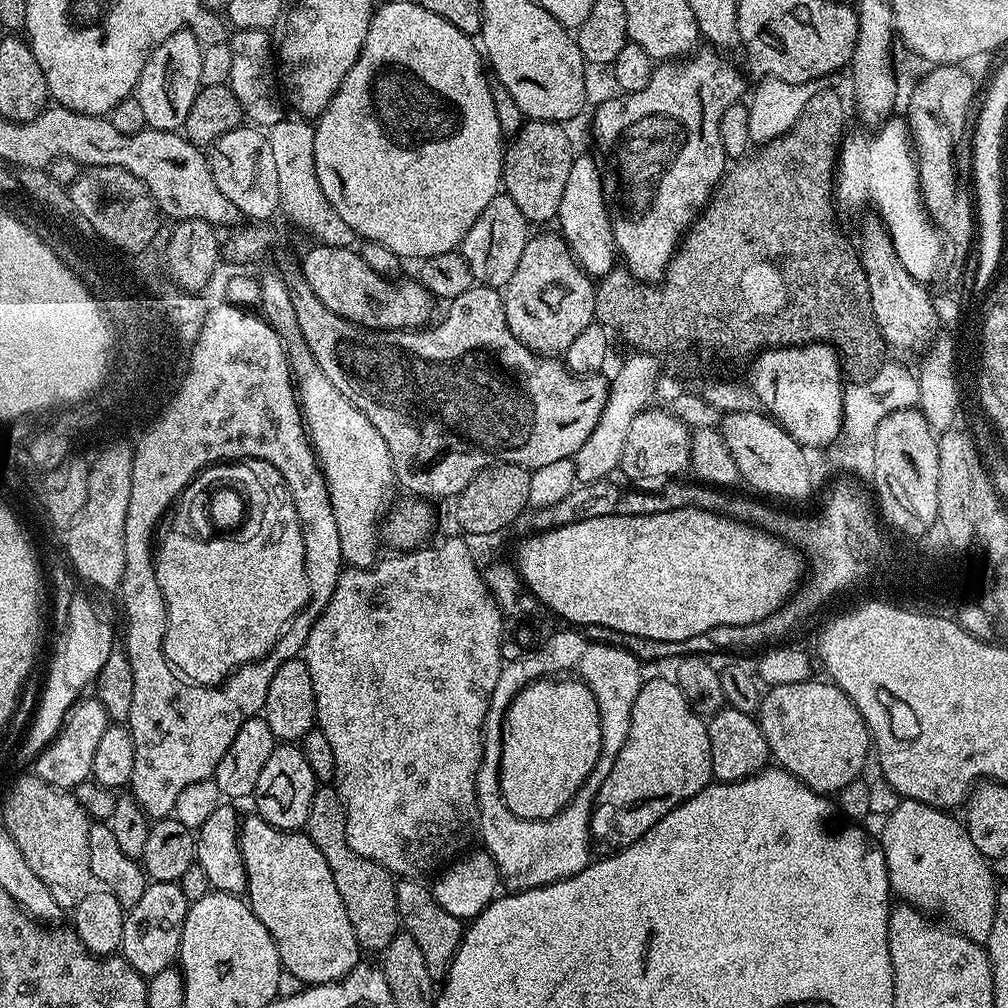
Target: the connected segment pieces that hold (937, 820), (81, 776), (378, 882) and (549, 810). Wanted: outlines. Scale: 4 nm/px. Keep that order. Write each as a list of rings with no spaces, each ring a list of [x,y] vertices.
[[[901,799],[896,803],[898,804],[895,806],[882,828],[882,841],[880,841],[880,847],[884,852],[884,860],[887,862],[889,889],[895,895],[897,893],[901,901],[909,903],[912,907],[918,908],[924,912],[931,912],[930,910],[932,910],[942,914],[945,917],[942,918],[947,921],[955,931],[963,933],[964,936],[970,937],[971,940],[976,943],[987,943],[990,930],[993,929],[994,914],[996,913],[997,904],[996,893],[998,891],[998,882],[995,875],[992,873],[991,863],[987,860],[987,857],[974,846],[974,842],[970,840],[967,827],[961,821],[959,823],[952,817],[955,815],[952,815],[949,811],[931,807],[928,803],[918,802],[916,799]]]
[[[81,698],[69,708],[60,732],[53,738],[48,747],[42,749],[34,761],[34,774],[55,788],[73,790],[92,775],[94,754],[97,753],[98,742],[106,733],[110,721],[106,714],[106,706],[95,698]]]
[[[317,787],[314,802],[310,806],[306,834],[312,839],[314,846],[318,846],[322,858],[326,858],[330,874],[334,874],[334,886],[338,886],[338,894],[342,894],[342,906],[346,906],[350,926],[354,928],[361,949],[383,950],[397,932],[401,931],[396,901],[396,880],[392,873],[378,862],[362,858],[362,854],[354,854],[354,850],[350,850],[350,842],[346,842],[344,804],[340,801],[335,787]]]
[[[560,676],[527,684],[507,708],[501,728],[499,788],[504,805],[523,820],[548,820],[556,816],[588,780],[602,748],[600,711],[584,681]]]

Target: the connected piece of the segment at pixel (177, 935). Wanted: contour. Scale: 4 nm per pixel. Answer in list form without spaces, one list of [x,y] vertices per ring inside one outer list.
[[[152,882],[134,902],[134,906],[127,909],[124,914],[124,927],[122,929],[122,940],[119,951],[122,953],[124,961],[145,978],[158,974],[161,970],[173,967],[177,963],[180,954],[180,943],[182,942],[182,930],[186,926],[186,914],[190,901],[186,894],[182,894],[179,883],[176,882]]]

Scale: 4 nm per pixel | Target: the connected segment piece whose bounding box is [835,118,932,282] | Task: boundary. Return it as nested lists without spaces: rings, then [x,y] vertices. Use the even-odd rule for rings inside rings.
[[[896,119],[883,121],[869,135],[856,132],[843,137],[835,171],[836,203],[841,209],[873,204],[902,266],[915,280],[927,282],[932,279],[928,275],[932,265],[932,235],[928,226],[932,220],[920,195],[920,165],[916,162],[912,133],[908,131],[907,119]]]

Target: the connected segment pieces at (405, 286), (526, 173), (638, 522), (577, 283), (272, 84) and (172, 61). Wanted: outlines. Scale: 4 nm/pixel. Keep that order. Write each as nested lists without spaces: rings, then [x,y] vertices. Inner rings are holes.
[[[348,246],[312,247],[316,248],[302,256],[304,277],[310,290],[314,290],[314,294],[318,294],[318,298],[334,310],[334,314],[376,332],[415,330],[429,323],[428,315],[432,312],[434,300],[415,279],[403,278],[395,284],[395,279],[375,272],[363,261],[359,252]]]
[[[528,120],[516,136],[507,141],[502,188],[510,198],[514,198],[518,210],[522,210],[529,225],[547,225],[544,223],[547,220],[555,221],[558,214],[562,189],[566,186],[566,178],[574,159],[572,140],[564,128],[567,127],[563,123],[554,120]]]
[[[691,506],[679,508],[678,510],[666,510],[662,514],[650,514],[649,516],[617,516],[613,514],[609,516],[586,518],[584,521],[570,522],[568,525],[558,525],[549,528],[547,531],[537,531],[535,534],[529,535],[528,537],[530,537],[529,540],[522,541],[520,549],[516,552],[514,567],[519,573],[523,587],[535,595],[549,613],[551,613],[551,611],[557,612],[562,619],[569,620],[569,622],[572,623],[569,625],[572,626],[593,624],[594,626],[609,628],[612,631],[621,631],[624,635],[640,635],[642,638],[650,638],[657,640],[658,642],[670,642],[681,645],[687,642],[686,640],[694,639],[695,636],[700,636],[700,638],[707,637],[708,631],[710,631],[711,628],[717,628],[718,626],[746,626],[747,624],[753,624],[754,622],[762,622],[762,618],[774,614],[781,606],[783,606],[783,604],[788,603],[792,593],[796,591],[806,572],[806,560],[804,556],[801,555],[791,543],[785,542],[778,536],[772,536],[770,532],[761,532],[759,529],[744,523],[742,520],[733,520],[731,516],[722,516],[718,512],[707,512],[701,508],[694,508]]]
[[[540,230],[526,242],[518,268],[502,290],[506,322],[518,338],[537,356],[559,357],[594,323],[596,284],[580,269],[564,237],[555,231]]]
[[[237,29],[228,40],[231,50],[231,68],[228,86],[243,106],[245,117],[257,127],[271,128],[285,119],[284,102],[278,89],[274,46],[270,34],[258,29]],[[284,107],[284,108],[283,108]]]
[[[181,30],[170,34],[170,38],[166,38],[166,42],[158,45],[150,54],[136,83],[134,101],[136,100],[141,114],[144,115],[143,123],[149,128],[157,128],[163,132],[183,129],[190,114],[190,106],[194,106],[194,98],[201,90],[201,78],[201,41],[196,41],[192,30]]]

